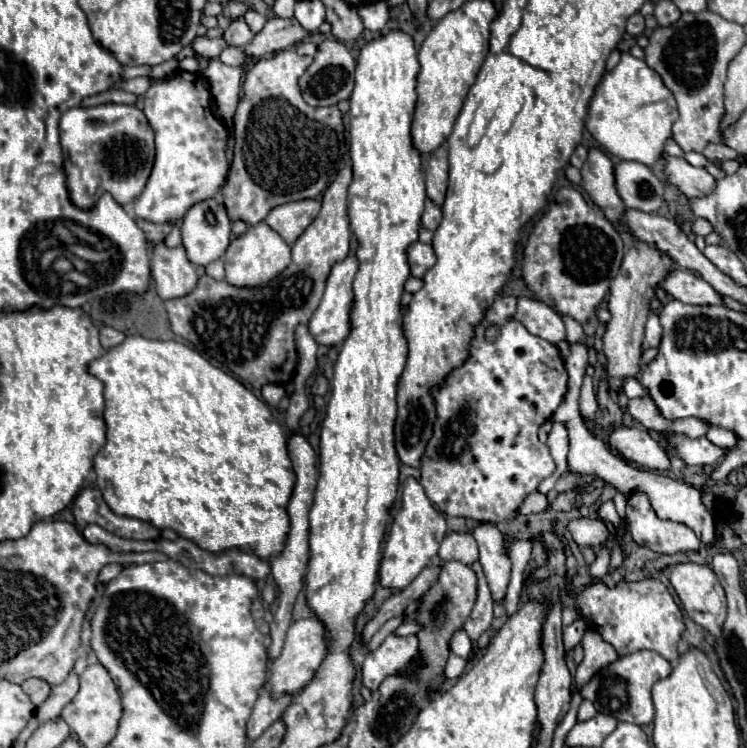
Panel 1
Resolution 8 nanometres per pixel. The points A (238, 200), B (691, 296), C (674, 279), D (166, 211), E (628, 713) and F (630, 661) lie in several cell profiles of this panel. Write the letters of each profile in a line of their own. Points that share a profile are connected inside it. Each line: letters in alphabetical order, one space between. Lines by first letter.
A
B C
D
E F

